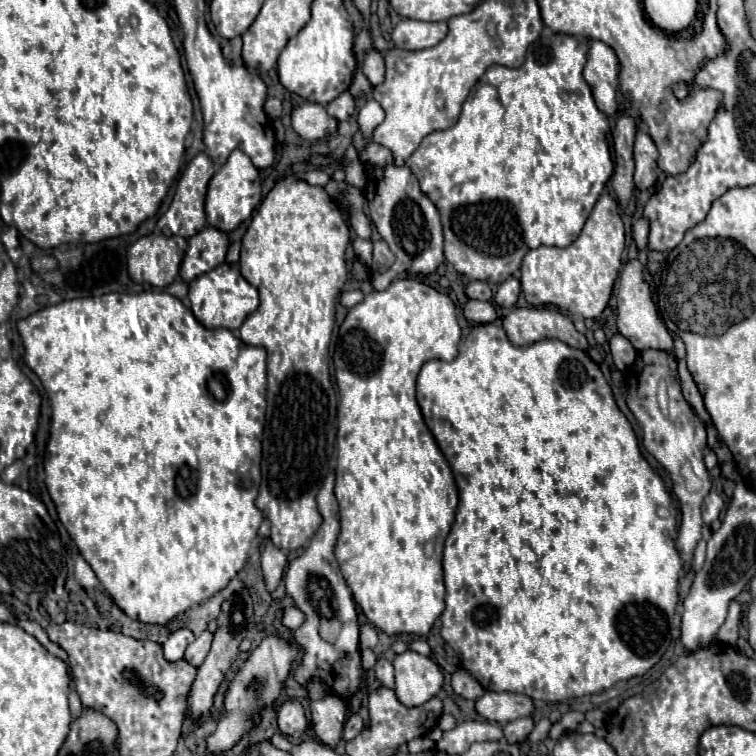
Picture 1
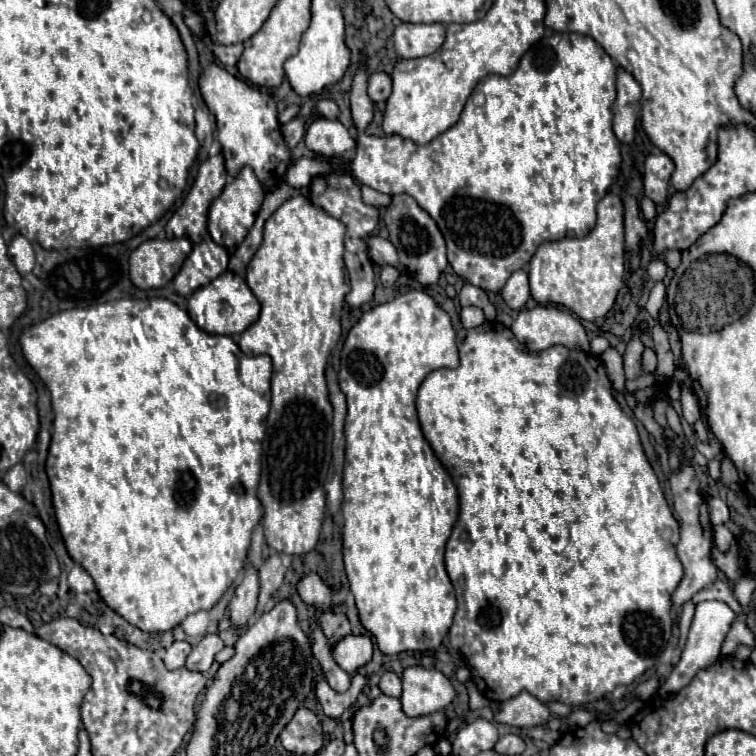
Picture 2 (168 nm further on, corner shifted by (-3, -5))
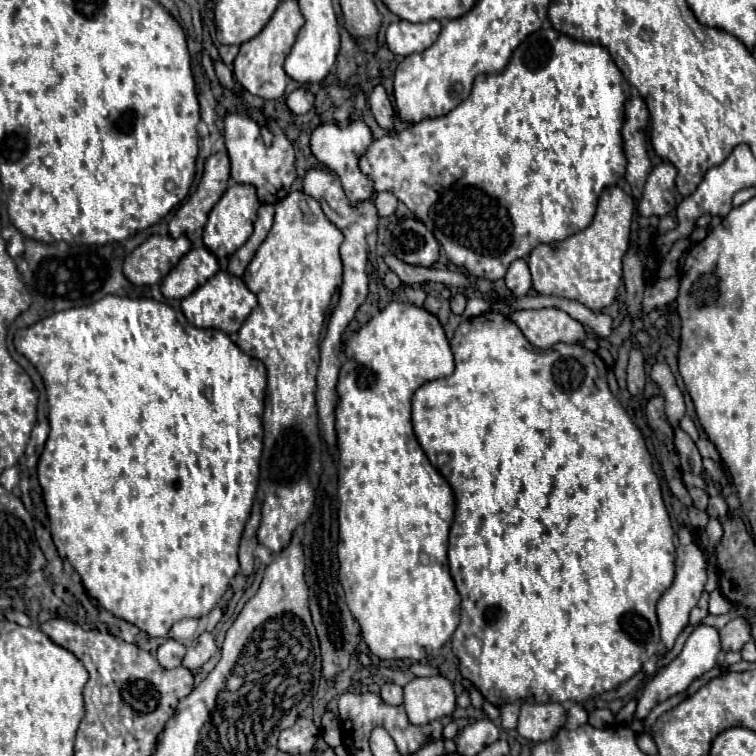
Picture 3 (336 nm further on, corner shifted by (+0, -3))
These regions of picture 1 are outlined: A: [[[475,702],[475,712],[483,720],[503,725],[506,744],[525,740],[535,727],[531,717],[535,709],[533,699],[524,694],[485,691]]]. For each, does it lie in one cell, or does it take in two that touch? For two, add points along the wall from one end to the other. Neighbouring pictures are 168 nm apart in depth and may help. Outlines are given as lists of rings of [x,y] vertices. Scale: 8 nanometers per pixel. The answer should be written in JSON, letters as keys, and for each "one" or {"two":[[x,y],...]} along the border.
{"A":{"two":[[530,716],[517,717],[503,725]]}}

